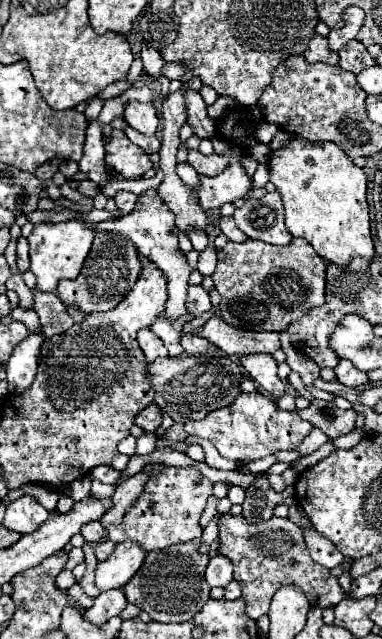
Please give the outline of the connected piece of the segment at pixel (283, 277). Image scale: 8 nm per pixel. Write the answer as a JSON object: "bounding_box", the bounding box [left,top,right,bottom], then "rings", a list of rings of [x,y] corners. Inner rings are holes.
{"bounding_box":[213,238,325,332],"rings":[[[247,238],[243,244],[227,242],[221,250],[217,250],[217,268],[213,272],[215,288],[221,294],[221,318],[229,326],[255,330],[255,332],[283,332],[291,322],[301,320],[311,308],[321,306],[325,300],[325,260],[309,246],[303,238],[293,238],[287,246],[273,246],[265,242],[257,242]]]}

